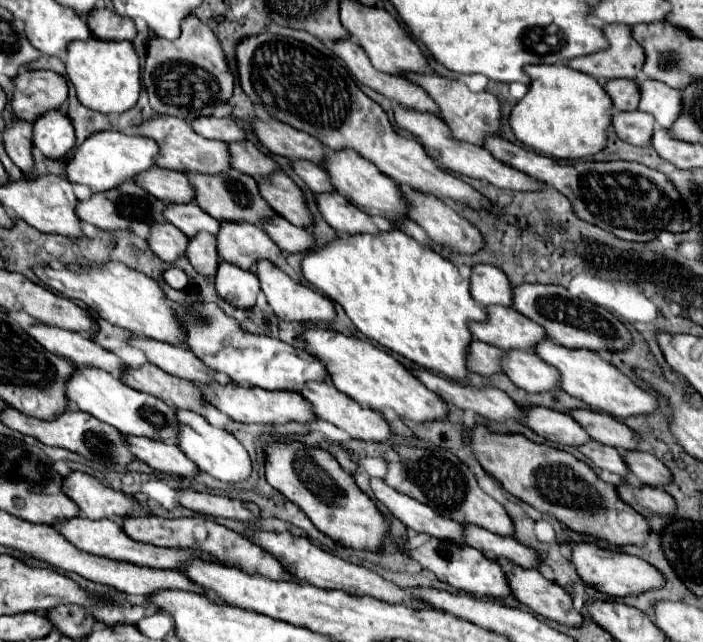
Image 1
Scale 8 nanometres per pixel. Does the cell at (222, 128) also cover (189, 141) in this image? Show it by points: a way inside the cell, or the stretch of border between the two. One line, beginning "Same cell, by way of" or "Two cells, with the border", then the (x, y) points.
Two cells, with the border (191, 122), (193, 130), (196, 131), (197, 134), (202, 135), (202, 137), (205, 137), (206, 139), (213, 139), (221, 142), (226, 142), (229, 144)

